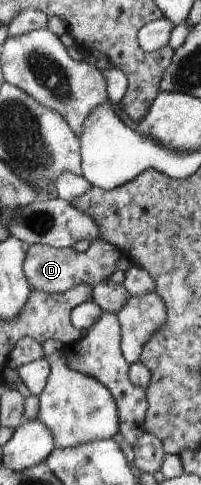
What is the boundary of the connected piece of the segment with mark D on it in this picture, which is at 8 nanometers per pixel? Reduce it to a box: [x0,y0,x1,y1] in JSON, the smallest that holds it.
[22,240,122,294]

